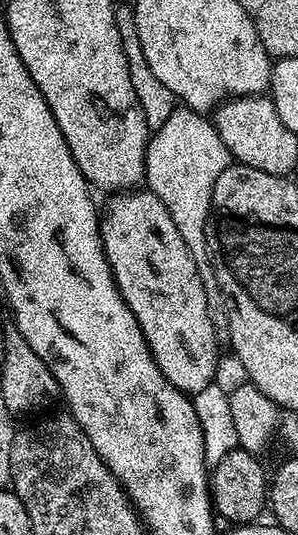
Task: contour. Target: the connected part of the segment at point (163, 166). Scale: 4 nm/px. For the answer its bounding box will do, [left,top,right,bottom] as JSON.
[144,107,230,303]

